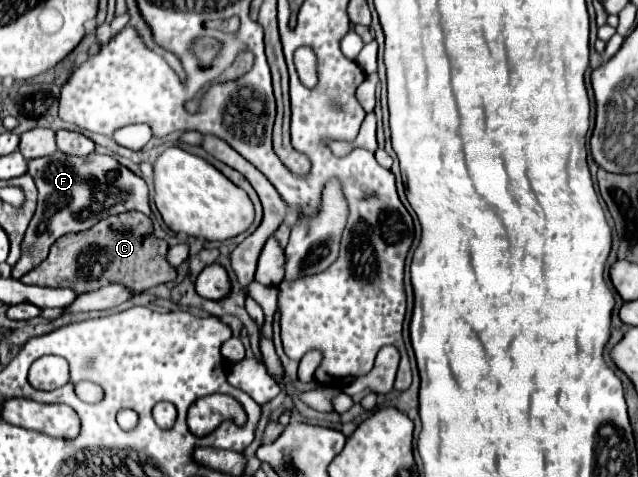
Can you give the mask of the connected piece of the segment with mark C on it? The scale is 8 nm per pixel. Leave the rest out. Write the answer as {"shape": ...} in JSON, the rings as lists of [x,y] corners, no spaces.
{"shape":[[[123,212],[103,222],[97,222],[91,230],[67,234],[51,246],[49,256],[27,272],[23,284],[39,284],[47,288],[71,288],[75,294],[99,290],[109,284],[121,284],[141,294],[157,284],[167,284],[177,278],[177,270],[167,266],[167,242],[153,236],[153,222],[139,212]]]}

